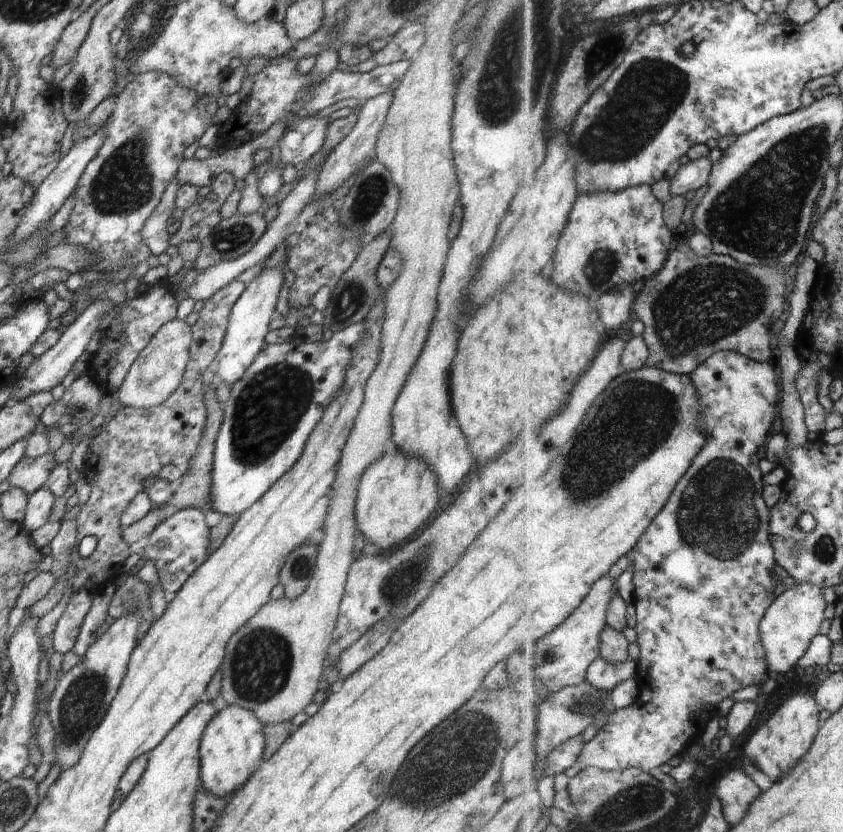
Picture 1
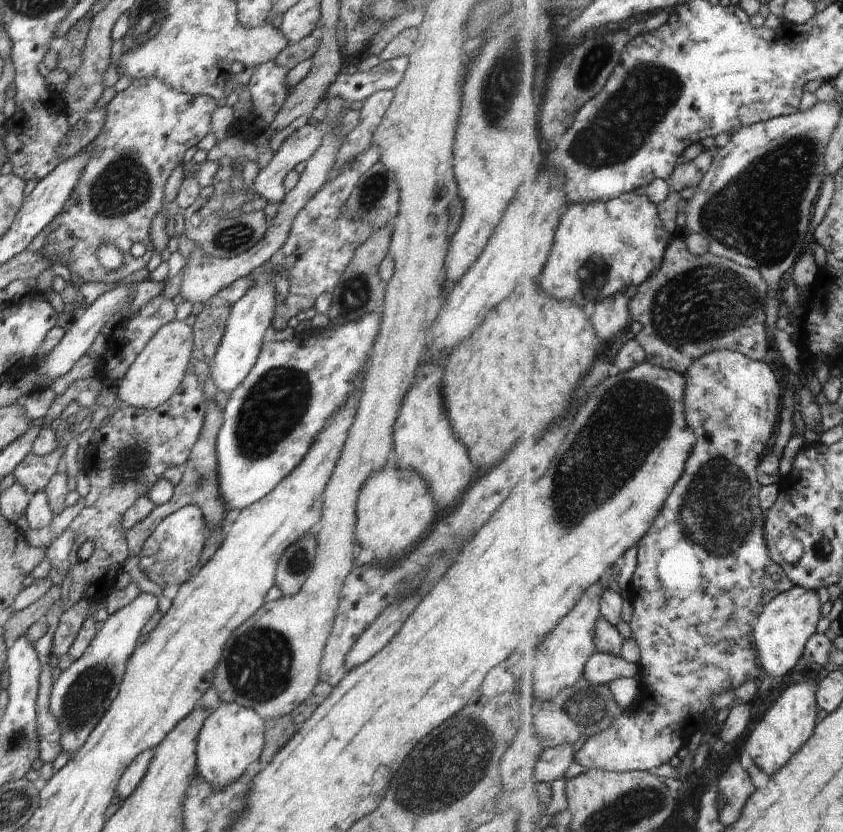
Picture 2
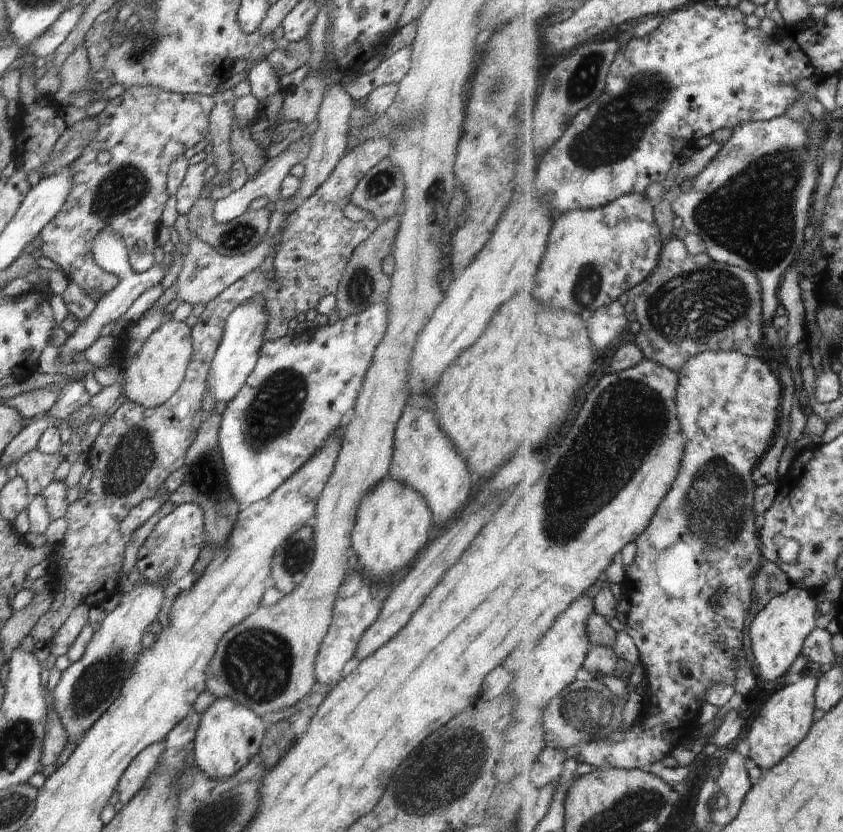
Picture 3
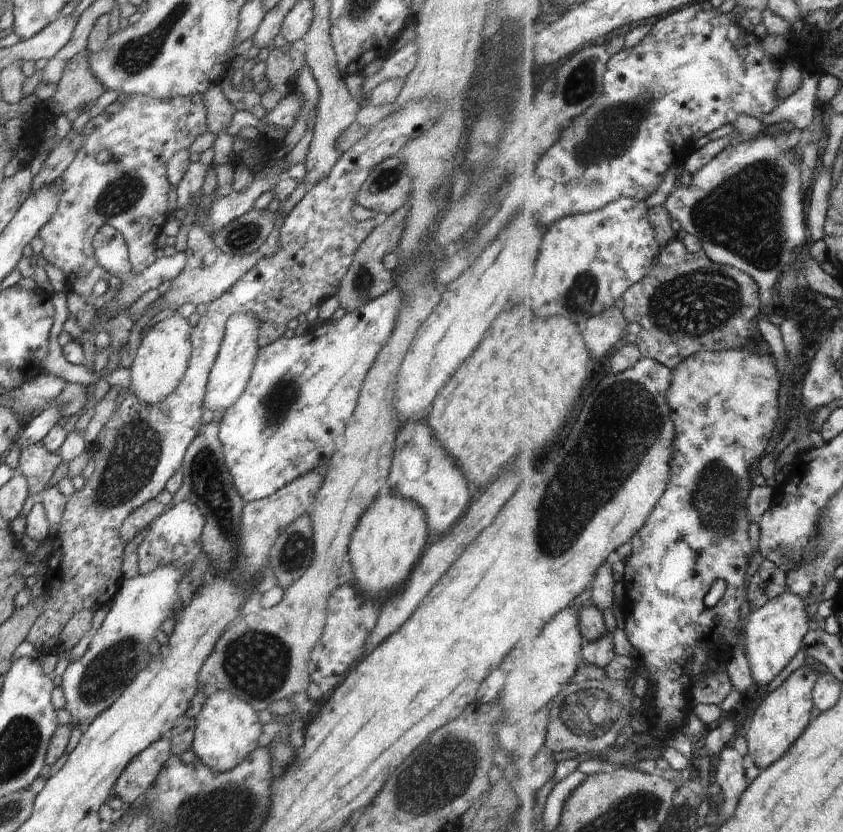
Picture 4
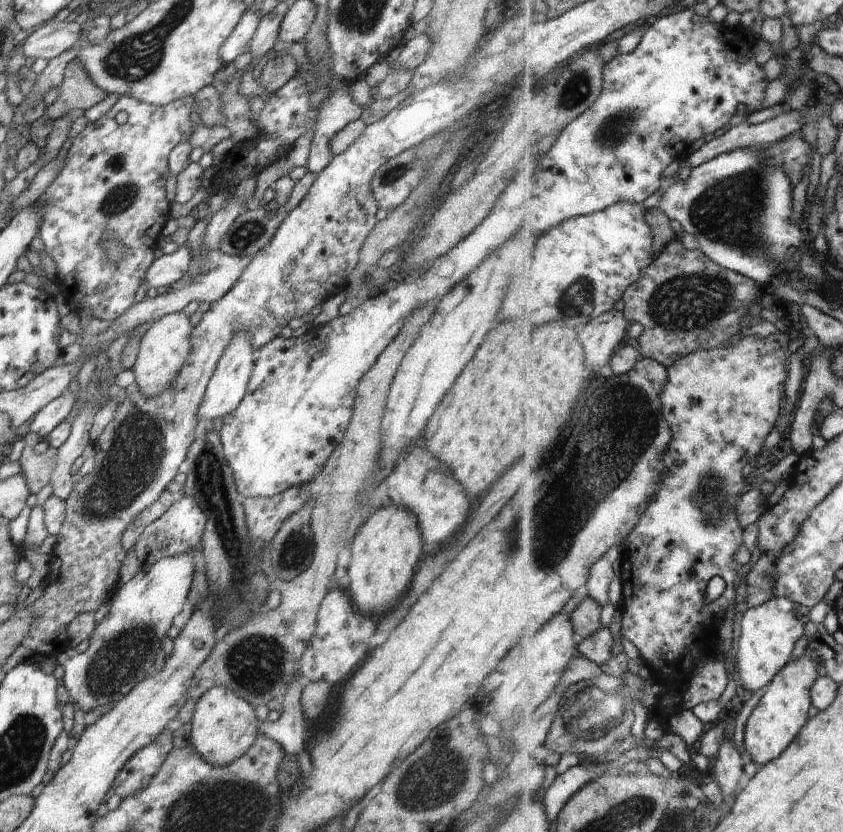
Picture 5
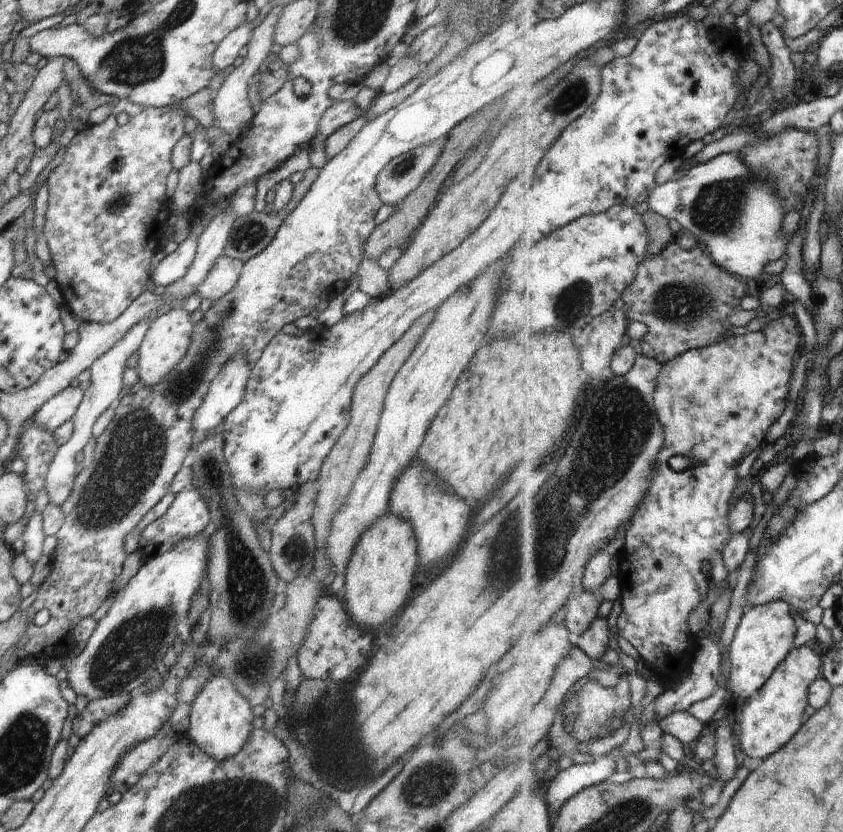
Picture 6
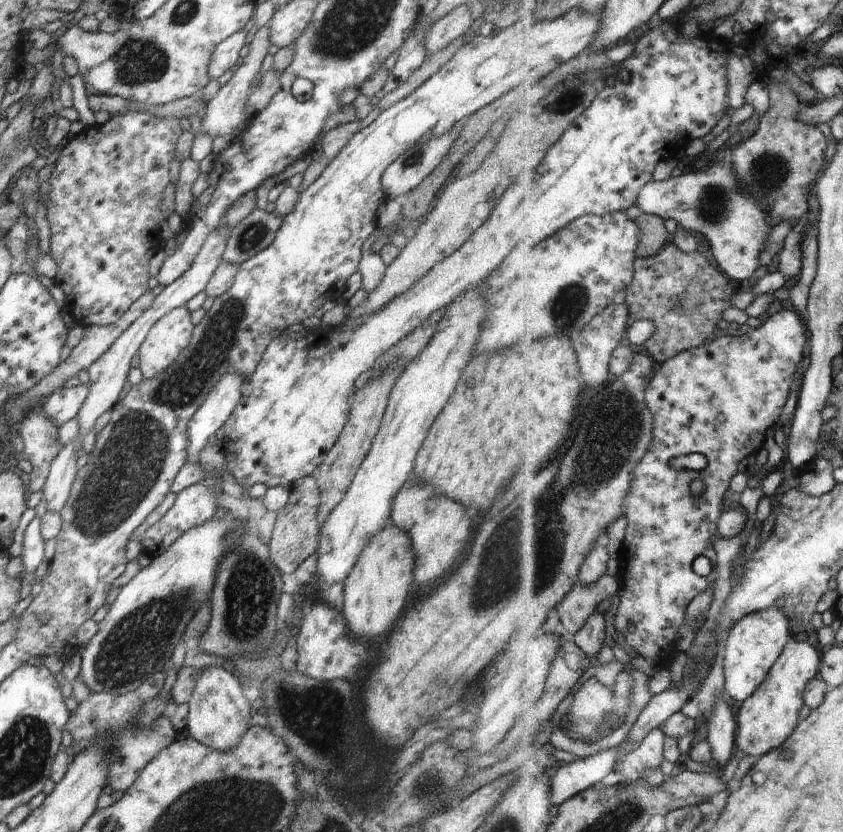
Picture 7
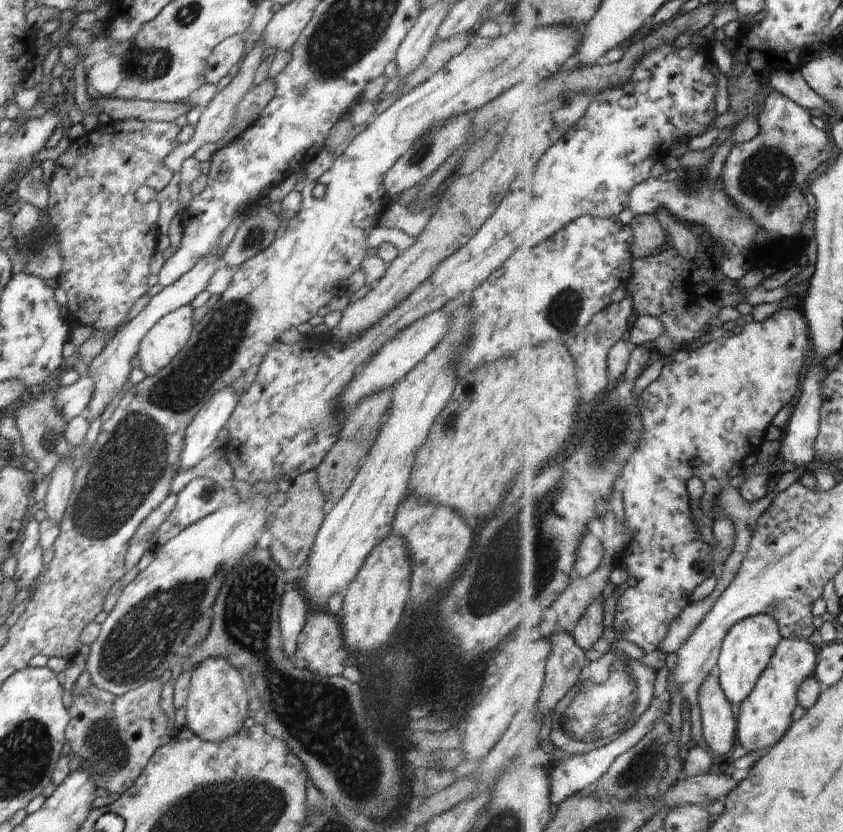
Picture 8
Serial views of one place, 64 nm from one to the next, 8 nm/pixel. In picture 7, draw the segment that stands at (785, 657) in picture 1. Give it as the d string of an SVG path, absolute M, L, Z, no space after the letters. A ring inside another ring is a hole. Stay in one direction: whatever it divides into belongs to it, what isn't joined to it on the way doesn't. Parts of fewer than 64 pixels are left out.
M768 608L748 614L732 628L725 651L727 692L740 702L747 701L758 692L758 688L768 680L770 671L780 660L782 652L793 640L790 618L782 608Z

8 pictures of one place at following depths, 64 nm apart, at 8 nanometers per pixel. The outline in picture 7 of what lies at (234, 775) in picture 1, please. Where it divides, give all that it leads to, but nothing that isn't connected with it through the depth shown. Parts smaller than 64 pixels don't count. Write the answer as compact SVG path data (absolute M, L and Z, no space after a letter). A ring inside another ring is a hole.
M212 666L200 668L193 694L188 702L189 734L201 744L226 752L241 740L245 731L250 727L250 719L254 715L249 701L244 696L244 689L239 679L226 666Z

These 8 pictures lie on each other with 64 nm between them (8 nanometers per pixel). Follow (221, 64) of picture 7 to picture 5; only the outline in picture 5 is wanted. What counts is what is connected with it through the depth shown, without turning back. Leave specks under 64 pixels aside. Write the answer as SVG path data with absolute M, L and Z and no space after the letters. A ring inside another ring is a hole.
M256 8L246 10L238 25L232 30L230 37L225 40L219 49L220 61L224 64L232 63L237 56L242 54L246 44L254 37L259 26L259 16Z

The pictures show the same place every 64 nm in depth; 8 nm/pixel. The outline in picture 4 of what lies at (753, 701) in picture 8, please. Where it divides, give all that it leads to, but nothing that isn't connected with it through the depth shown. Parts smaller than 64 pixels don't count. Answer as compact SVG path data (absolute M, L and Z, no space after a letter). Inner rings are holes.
M802 666L774 692L764 698L764 702L755 711L747 727L747 741L749 755L760 768L768 768L794 746L794 742L802 736L802 732L810 726L812 710L815 704L815 687L819 683L821 674L810 666Z

